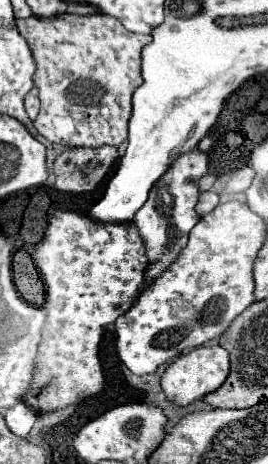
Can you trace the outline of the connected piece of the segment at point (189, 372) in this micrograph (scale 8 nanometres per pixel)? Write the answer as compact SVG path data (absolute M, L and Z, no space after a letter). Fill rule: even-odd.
M220 345L212 347L196 347L190 353L180 355L174 363L170 363L160 379L160 387L164 395L174 401L176 405L190 405L196 399L202 399L204 395L212 393L218 389L230 373L230 361L228 361L228 351L222 349Z

